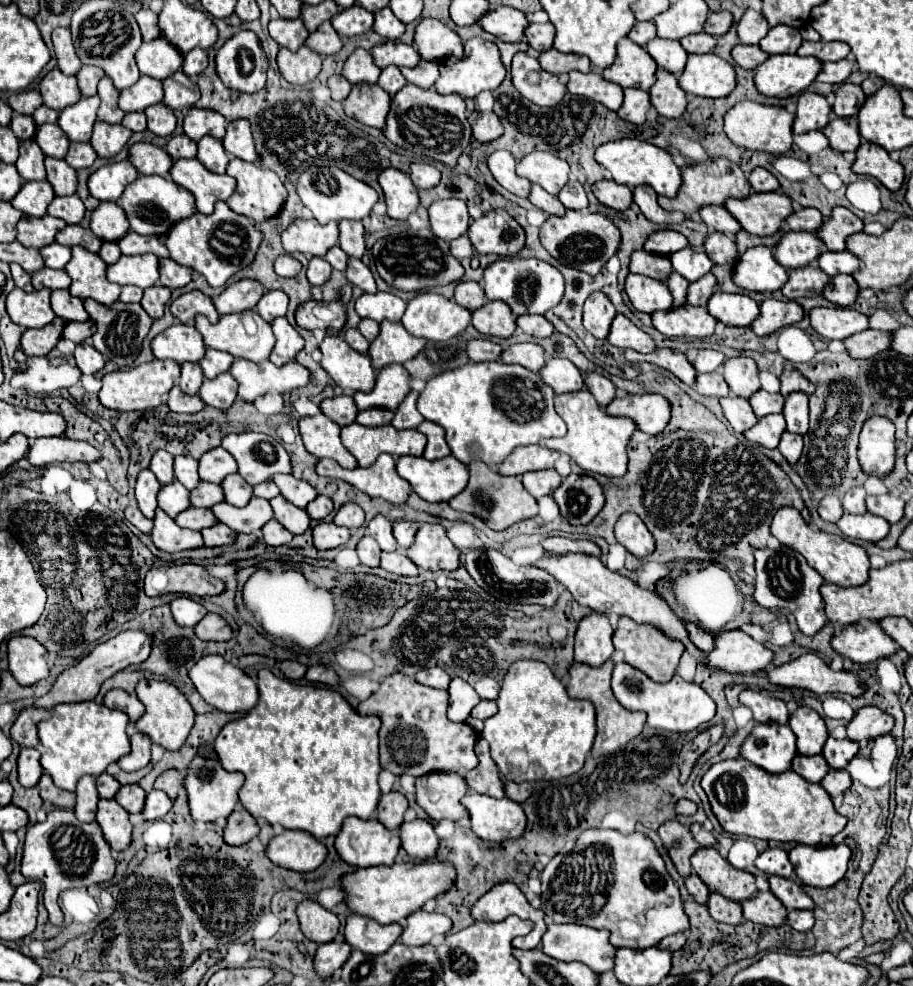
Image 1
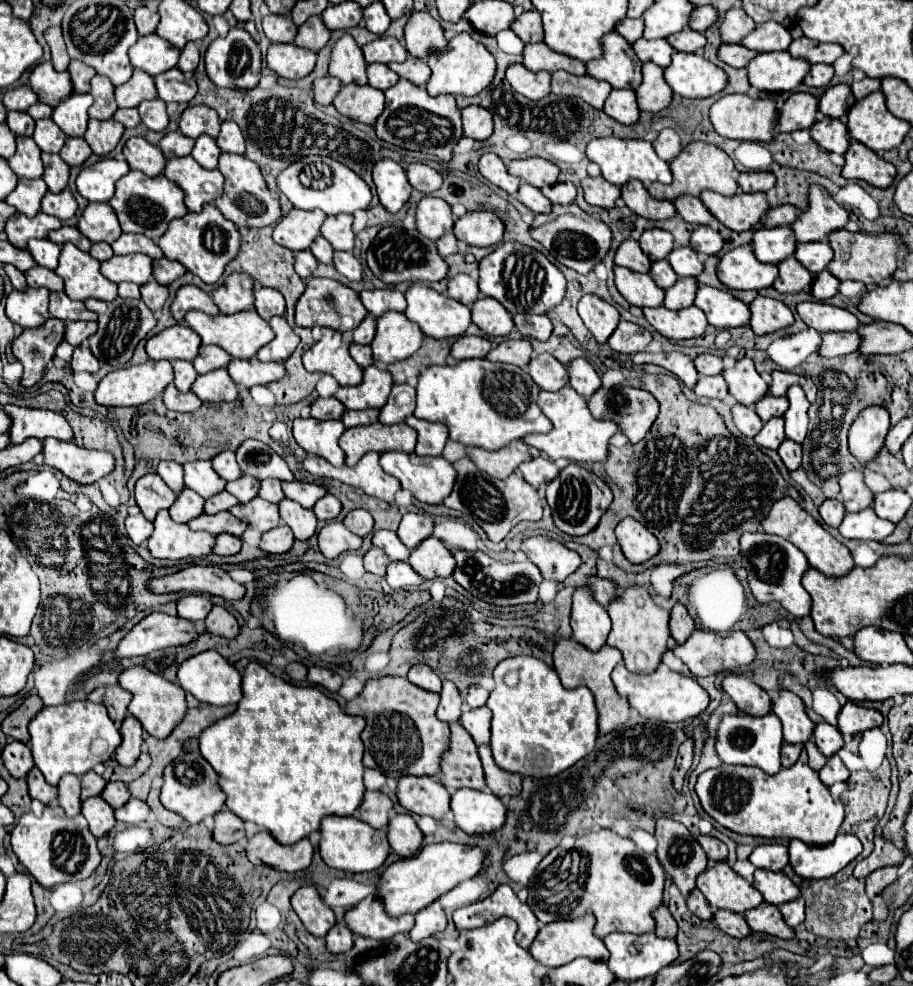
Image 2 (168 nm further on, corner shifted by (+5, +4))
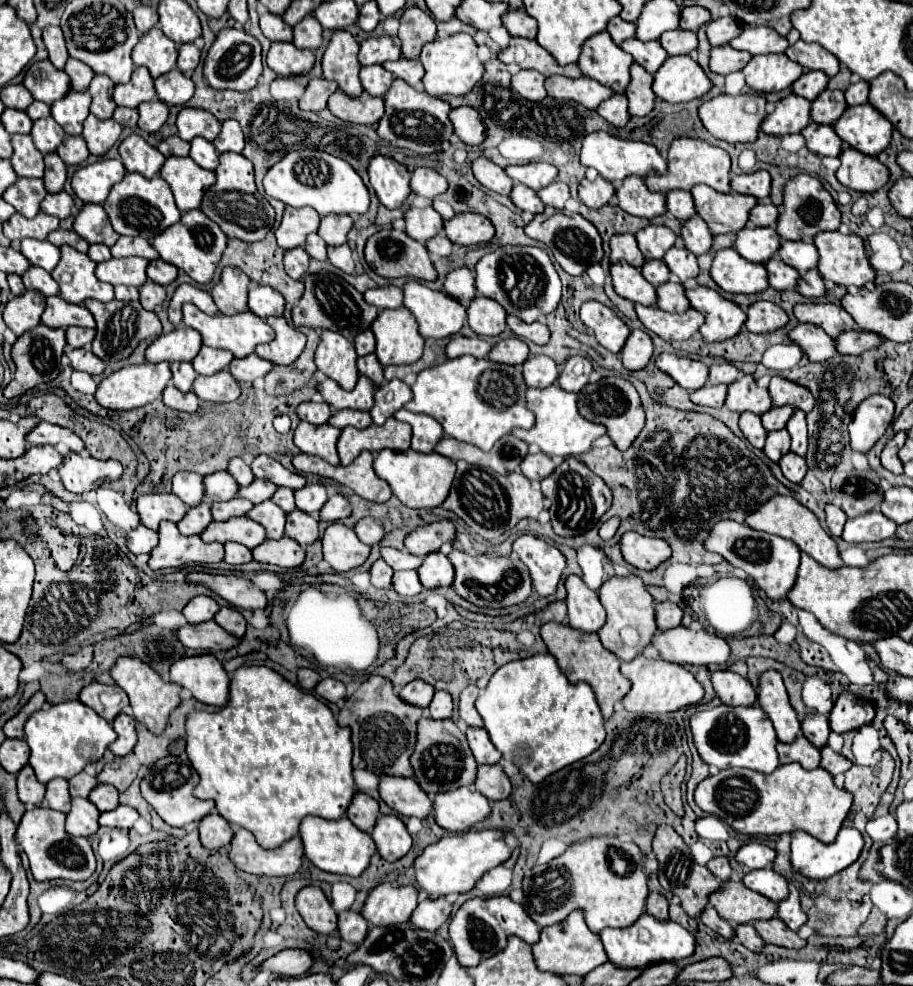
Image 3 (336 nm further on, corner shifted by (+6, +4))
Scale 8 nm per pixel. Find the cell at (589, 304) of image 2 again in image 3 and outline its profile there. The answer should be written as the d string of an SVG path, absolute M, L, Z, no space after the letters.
M593 300L581 306L581 322L589 330L593 330L597 342L613 354L621 352L627 336L631 334L625 322L611 308L603 306L601 302L593 302Z

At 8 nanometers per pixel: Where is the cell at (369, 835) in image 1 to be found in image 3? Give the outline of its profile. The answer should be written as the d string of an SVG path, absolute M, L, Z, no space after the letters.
M305 816L303 824L299 826L299 836L303 840L303 856L323 872L331 874L361 876L361 872L369 866L371 856L375 854L375 844L371 836L355 828L349 818L323 820L317 816Z

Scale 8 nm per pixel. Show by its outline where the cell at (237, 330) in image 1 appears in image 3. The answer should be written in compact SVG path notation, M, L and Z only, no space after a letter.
M185 304L183 306L183 324L195 328L201 336L203 336L203 344L211 346L211 348L225 348L229 352L233 352L235 358L245 358L249 354L255 352L257 344L263 342L271 342L275 338L275 332L271 326L265 324L263 318L255 316L253 312L243 312L243 314L233 314L233 316L225 316L225 314L215 314L209 316L205 312L201 312L197 306L193 304Z

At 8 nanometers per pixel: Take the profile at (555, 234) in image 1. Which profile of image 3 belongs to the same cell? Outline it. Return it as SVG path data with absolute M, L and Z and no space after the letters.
M547 206L541 214L535 214L535 218L525 226L525 234L533 240L547 244L559 266L571 276L581 276L591 264L597 264L603 258L601 236L595 226L587 222L581 214L571 214Z

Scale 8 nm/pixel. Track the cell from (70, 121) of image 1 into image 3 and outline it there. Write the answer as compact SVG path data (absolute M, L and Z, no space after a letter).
M67 92L61 100L53 102L51 116L57 120L57 124L71 136L81 134L83 120L89 116L91 96L87 92Z

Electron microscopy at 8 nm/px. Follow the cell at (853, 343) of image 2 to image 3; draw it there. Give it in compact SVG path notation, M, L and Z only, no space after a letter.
M799 324L793 330L789 330L787 336L791 342L795 342L795 344L799 344L799 348L803 348L805 356L811 362L825 362L837 354L833 338L827 336L819 326Z

